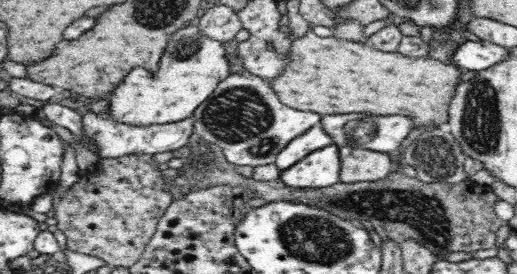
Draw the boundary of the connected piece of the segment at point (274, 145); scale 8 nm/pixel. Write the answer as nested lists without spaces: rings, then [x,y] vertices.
[[[247,70],[221,80],[212,94],[193,110],[190,117],[193,120],[194,133],[220,146],[232,165],[252,168],[260,164],[272,164],[291,140],[321,122],[321,116],[315,112],[300,112],[300,109],[282,106],[272,92],[268,79]]]

